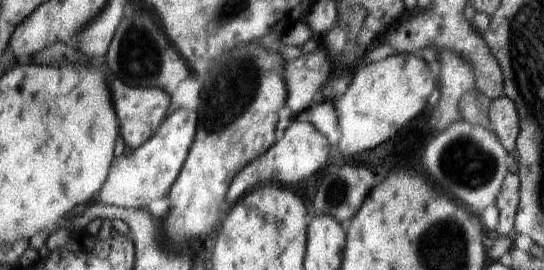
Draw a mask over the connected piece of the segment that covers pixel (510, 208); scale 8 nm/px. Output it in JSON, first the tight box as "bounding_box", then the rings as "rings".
{"bounding_box":[496,172,519,241],"rings":[[[508,172],[502,182],[499,194],[496,198],[496,206],[499,210],[499,219],[496,231],[501,236],[507,236],[512,241],[516,238],[514,220],[519,208],[519,186],[518,174]]]}

